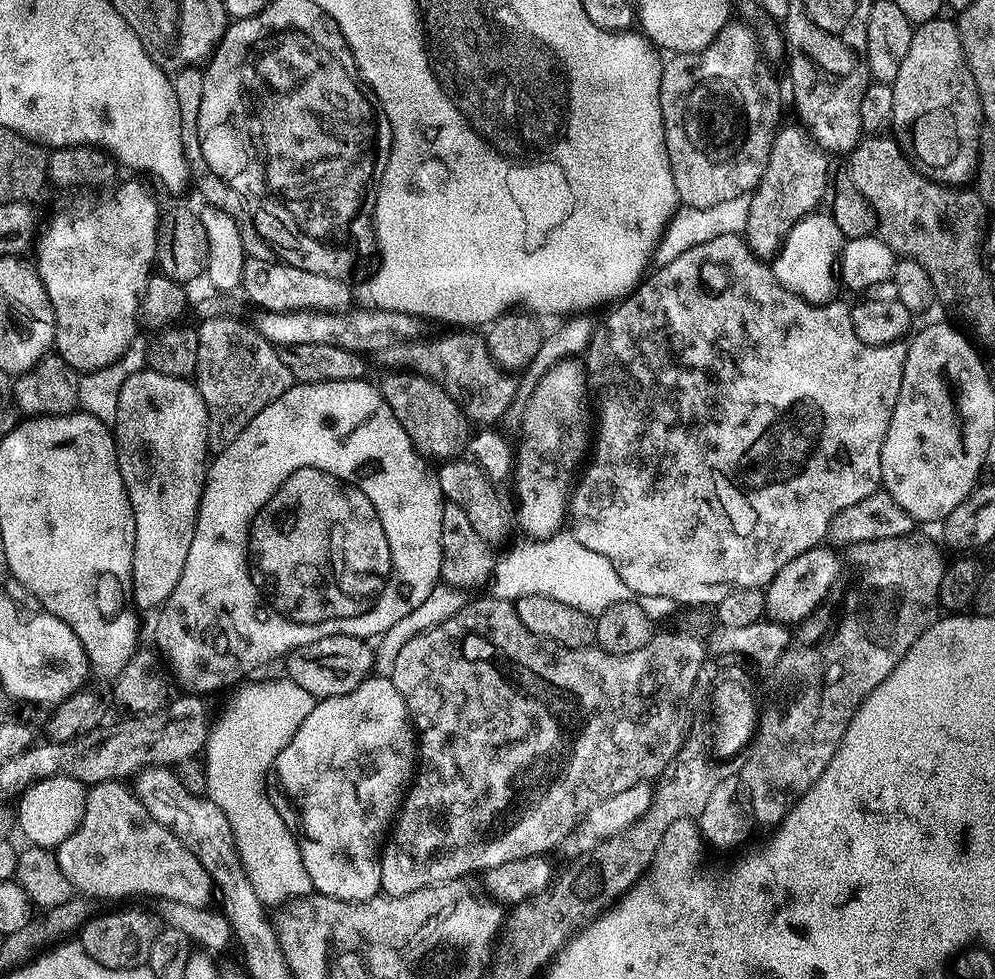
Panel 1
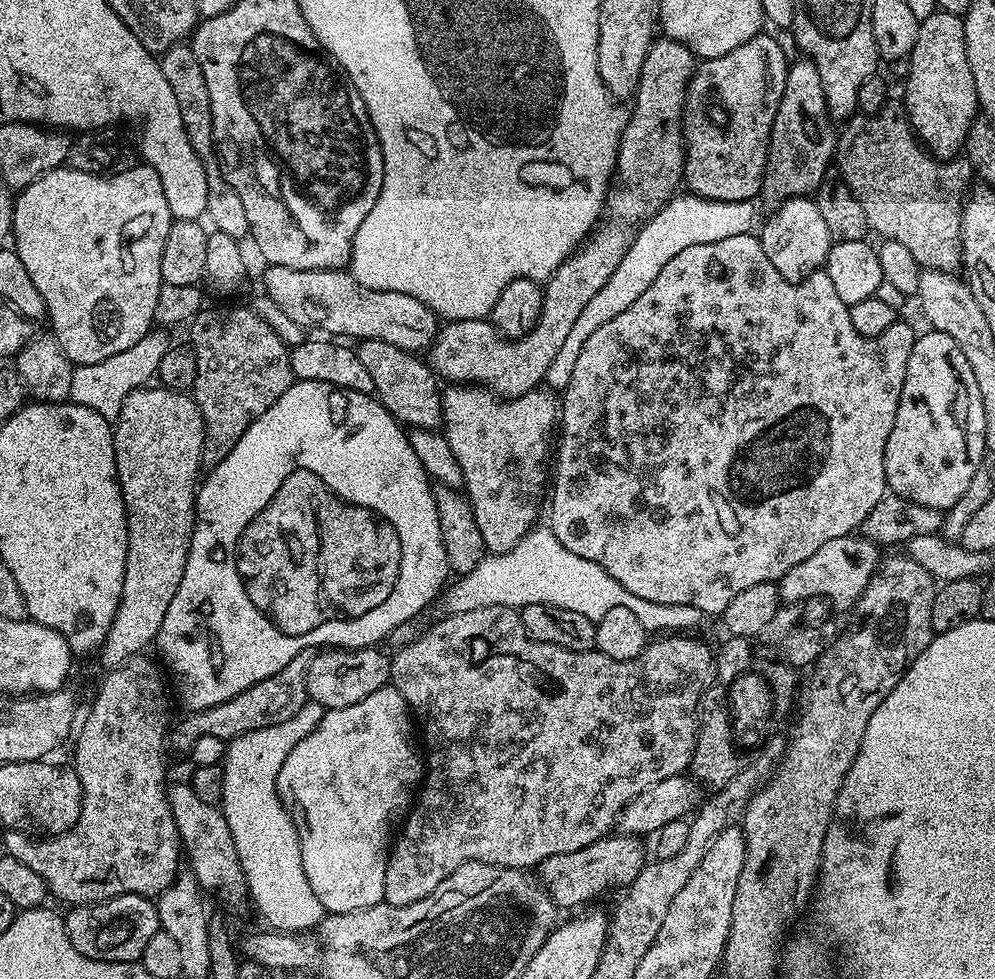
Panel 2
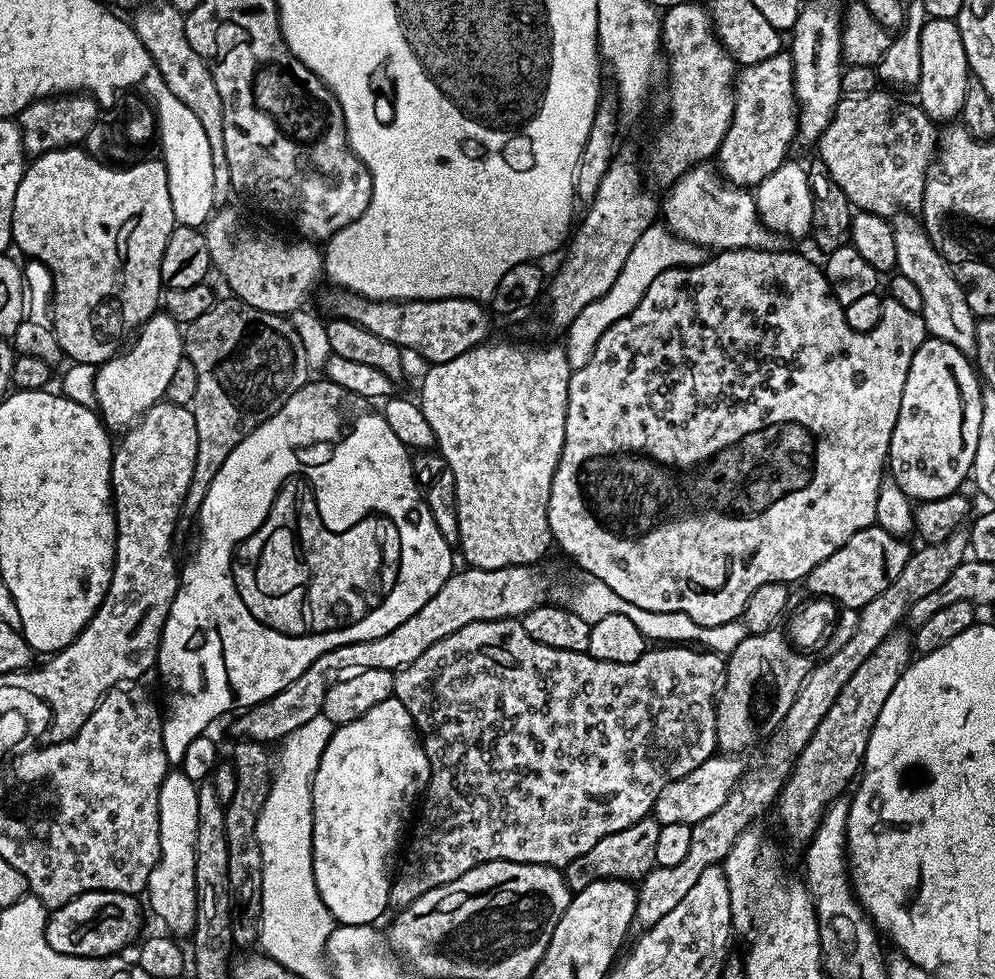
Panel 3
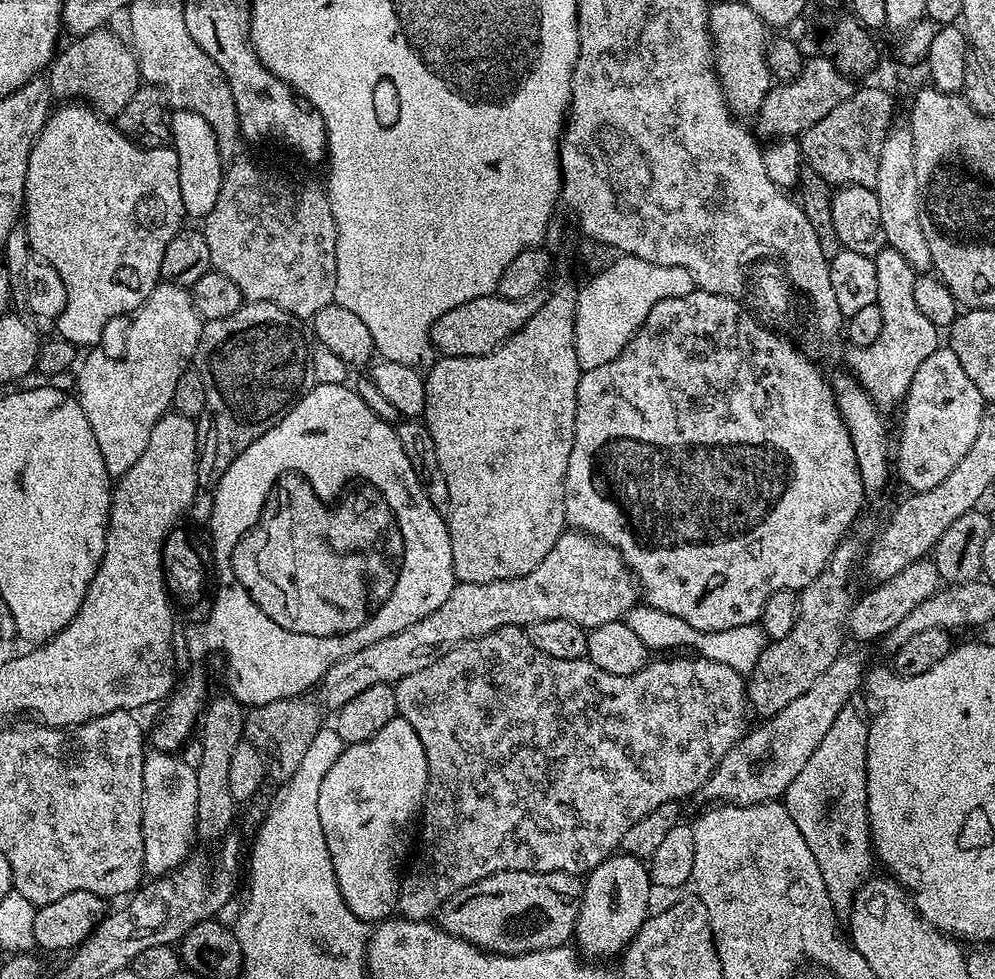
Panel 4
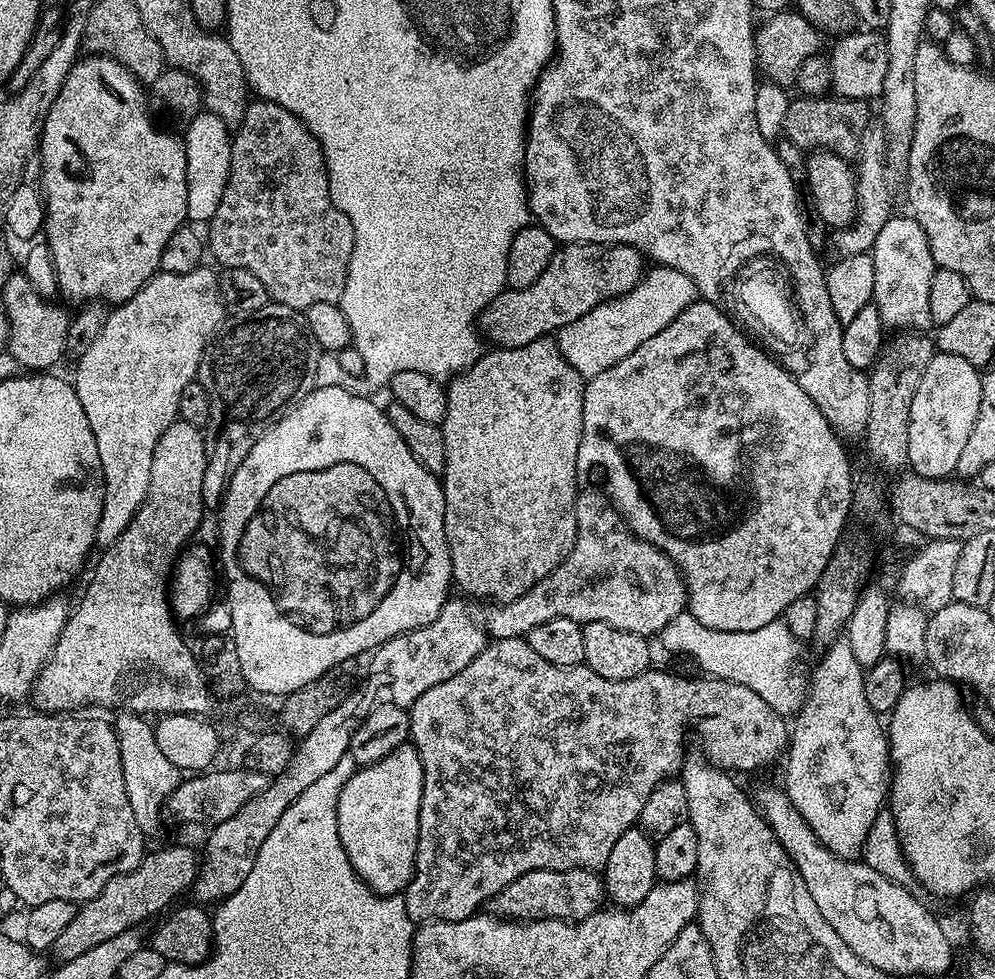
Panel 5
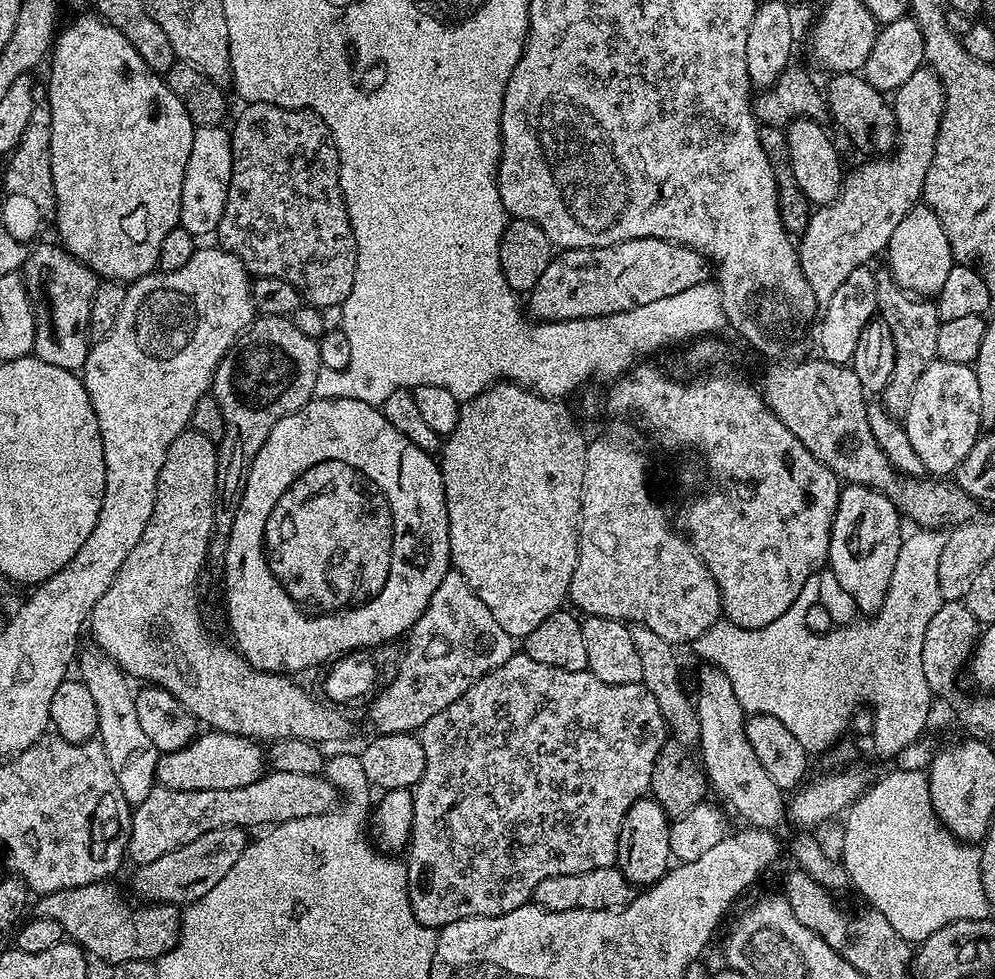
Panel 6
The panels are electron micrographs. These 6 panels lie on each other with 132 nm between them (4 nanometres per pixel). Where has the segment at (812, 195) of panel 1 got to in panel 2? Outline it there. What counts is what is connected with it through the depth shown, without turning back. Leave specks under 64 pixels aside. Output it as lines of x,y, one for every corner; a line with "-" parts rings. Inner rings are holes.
807,58
789,63
786,74
786,86
784,97
778,106
778,114
774,114
774,126
768,143
768,161
764,167
764,182
762,185
762,200
771,206
785,204
787,200
793,200
795,196
808,196
815,193
820,183
830,171
830,165
834,160
836,150
837,133
832,133
834,121
828,115
826,106
826,94
822,90
822,78
818,76
818,70

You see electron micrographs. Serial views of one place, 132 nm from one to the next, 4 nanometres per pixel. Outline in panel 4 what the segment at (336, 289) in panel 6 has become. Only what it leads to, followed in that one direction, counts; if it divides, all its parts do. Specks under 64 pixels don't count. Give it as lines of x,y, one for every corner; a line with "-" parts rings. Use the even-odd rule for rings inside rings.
237,158
225,167
224,177
218,190
218,202
214,202
214,210
203,217
202,231
206,238
206,247
210,249
210,262
215,271
226,274
234,286
243,294
245,301
259,302
261,304
273,304
282,310
289,312
291,316
310,318
322,310
322,306
333,303
336,298
336,223
334,214
330,210
328,193
323,187
320,188
312,180
295,180
292,176
283,176
280,172
267,172
264,168
259,168
252,160

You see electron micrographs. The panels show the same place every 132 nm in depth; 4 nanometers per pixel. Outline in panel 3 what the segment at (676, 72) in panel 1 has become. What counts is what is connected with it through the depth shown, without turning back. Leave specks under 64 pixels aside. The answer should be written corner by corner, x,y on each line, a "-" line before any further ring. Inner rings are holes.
787,51
774,54
774,58
766,58
766,62
746,64
739,69
734,81
734,118
730,122
730,130
726,130
726,136
722,138
722,146
718,153
718,171
725,181
749,190
755,189
761,184
778,166
782,166
789,159
788,147
798,136
796,117
798,115
798,101
794,90
794,64
791,55

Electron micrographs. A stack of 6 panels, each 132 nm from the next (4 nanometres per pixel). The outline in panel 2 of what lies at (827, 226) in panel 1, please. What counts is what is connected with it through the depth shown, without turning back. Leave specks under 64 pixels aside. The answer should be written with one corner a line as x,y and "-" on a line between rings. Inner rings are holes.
795,196
773,212
776,213
764,225
759,225
758,239
774,270
778,270
782,278
794,281
805,280
812,272
821,271
834,241
830,230
826,230
826,221
822,219
822,210
818,210
815,199

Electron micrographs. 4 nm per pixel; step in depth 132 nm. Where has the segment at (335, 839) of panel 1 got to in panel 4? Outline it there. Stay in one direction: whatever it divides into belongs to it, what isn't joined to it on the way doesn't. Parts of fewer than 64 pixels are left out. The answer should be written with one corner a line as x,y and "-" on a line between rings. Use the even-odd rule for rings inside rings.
397,714
393,720
386,722
386,726
382,726
380,730
370,738
366,738
364,742
358,742
357,744
349,744
345,747
344,752
336,762
334,766
330,766
330,770
326,770
326,778
322,778
322,786
318,789
318,818
322,821
322,834
326,834
326,850
330,850
329,864
332,865
334,870
334,878
338,882
338,890
342,894
342,898
346,902
346,906
352,913
365,922
379,922
381,920
387,920
397,911
396,903
398,902
398,894
400,893
400,881
402,879
402,869
405,867
406,861
410,856
410,848
408,852
408,843
413,843
414,840
414,825
417,823
418,817
421,815
424,806
424,795
426,794
426,786
428,785
428,763
426,762
426,750
422,750
422,742
418,742
418,734
414,734
414,726
410,726
410,722
406,722

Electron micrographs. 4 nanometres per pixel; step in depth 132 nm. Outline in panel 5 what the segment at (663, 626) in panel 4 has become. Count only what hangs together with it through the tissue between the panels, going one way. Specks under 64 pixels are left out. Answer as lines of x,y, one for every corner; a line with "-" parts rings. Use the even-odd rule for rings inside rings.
685,611
674,618
674,622
666,625
658,633
658,641
668,652
681,652
684,656
693,656
696,664
701,668
701,673
717,680
729,680
738,682
746,686
749,690
754,690
754,694
759,694
774,710
778,710
780,715
788,718
805,704
805,697
808,695
810,680
806,675
806,668
800,665
801,641
794,638
783,619
770,622
766,626
761,626
759,630
742,630
741,632
727,632
726,630
710,630
710,626
702,626
698,618
694,618
692,613

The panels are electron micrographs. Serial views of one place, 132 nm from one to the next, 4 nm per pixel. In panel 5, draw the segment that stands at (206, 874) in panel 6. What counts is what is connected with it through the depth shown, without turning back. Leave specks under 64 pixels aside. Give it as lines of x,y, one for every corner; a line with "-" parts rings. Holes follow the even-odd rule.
176,844
173,848
149,851
138,862
138,866
134,866
134,870
110,878
110,882
102,886
95,898
83,901
77,907
74,918
70,918
70,926
66,926
66,930
54,938
50,956
56,962
73,960
78,958
78,954
86,954
86,950
91,950
93,946
110,942
110,938
118,938
118,934
126,930
140,928
143,920
150,919
160,911
163,913
176,902
171,900
178,899
187,888
189,891
195,885
197,875
198,856
190,849

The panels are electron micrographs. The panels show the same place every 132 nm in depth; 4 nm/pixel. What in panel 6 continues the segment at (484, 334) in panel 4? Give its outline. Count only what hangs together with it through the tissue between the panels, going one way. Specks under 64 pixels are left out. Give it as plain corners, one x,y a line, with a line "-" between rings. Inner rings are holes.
634,238
601,248
566,248
553,255
550,266
546,266
542,278
538,278
538,282
532,287
526,300
526,312
529,317
540,322
588,320
592,316
629,312
658,298
670,298
670,294
682,294
682,290
690,290
690,286
705,283
709,279
708,268
710,269
710,261
701,252
658,238

